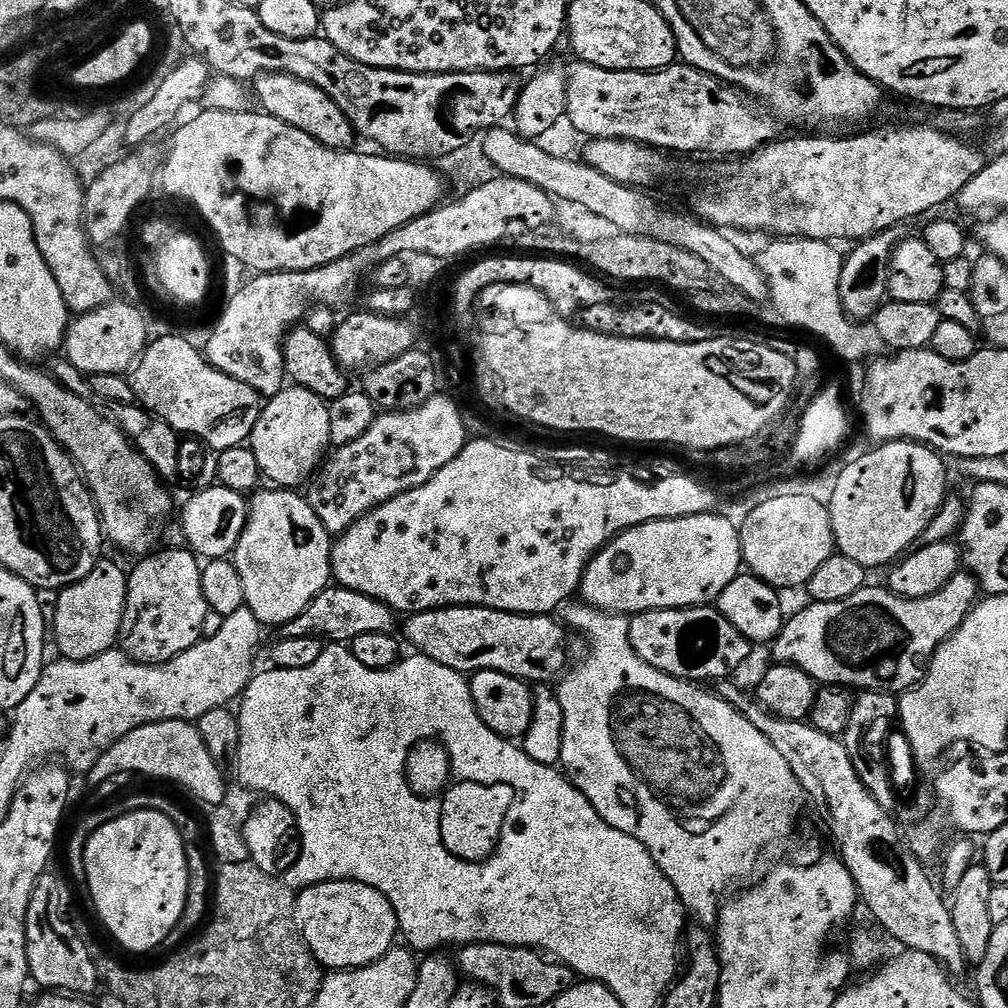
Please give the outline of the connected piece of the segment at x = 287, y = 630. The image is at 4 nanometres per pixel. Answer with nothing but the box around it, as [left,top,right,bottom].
[278,586,397,642]

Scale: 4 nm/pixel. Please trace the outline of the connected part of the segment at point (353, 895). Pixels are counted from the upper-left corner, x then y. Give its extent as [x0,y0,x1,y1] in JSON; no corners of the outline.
[296,880,400,970]

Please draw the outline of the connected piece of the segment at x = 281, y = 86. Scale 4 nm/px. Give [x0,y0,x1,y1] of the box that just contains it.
[252,72,356,151]

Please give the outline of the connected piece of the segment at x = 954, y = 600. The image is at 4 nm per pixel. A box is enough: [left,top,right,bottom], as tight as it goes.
[770,570,982,694]

